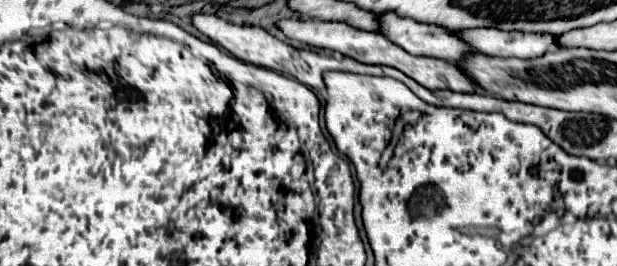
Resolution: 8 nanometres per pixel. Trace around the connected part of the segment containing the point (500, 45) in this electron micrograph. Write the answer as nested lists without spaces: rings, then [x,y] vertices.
[[[458,31],[462,39],[468,39],[476,51],[490,57],[518,57],[534,59],[558,49],[558,39],[552,33],[524,33],[524,31]]]

